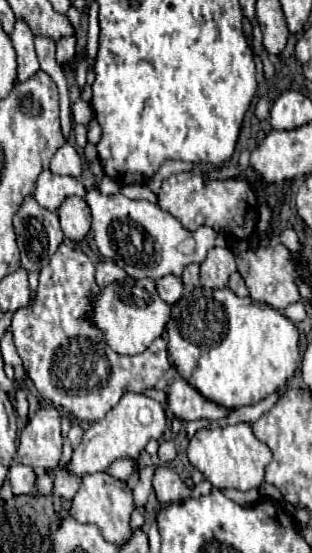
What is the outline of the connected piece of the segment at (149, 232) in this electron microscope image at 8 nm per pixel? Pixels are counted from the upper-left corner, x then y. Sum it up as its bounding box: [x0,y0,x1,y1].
[85,188,217,280]

